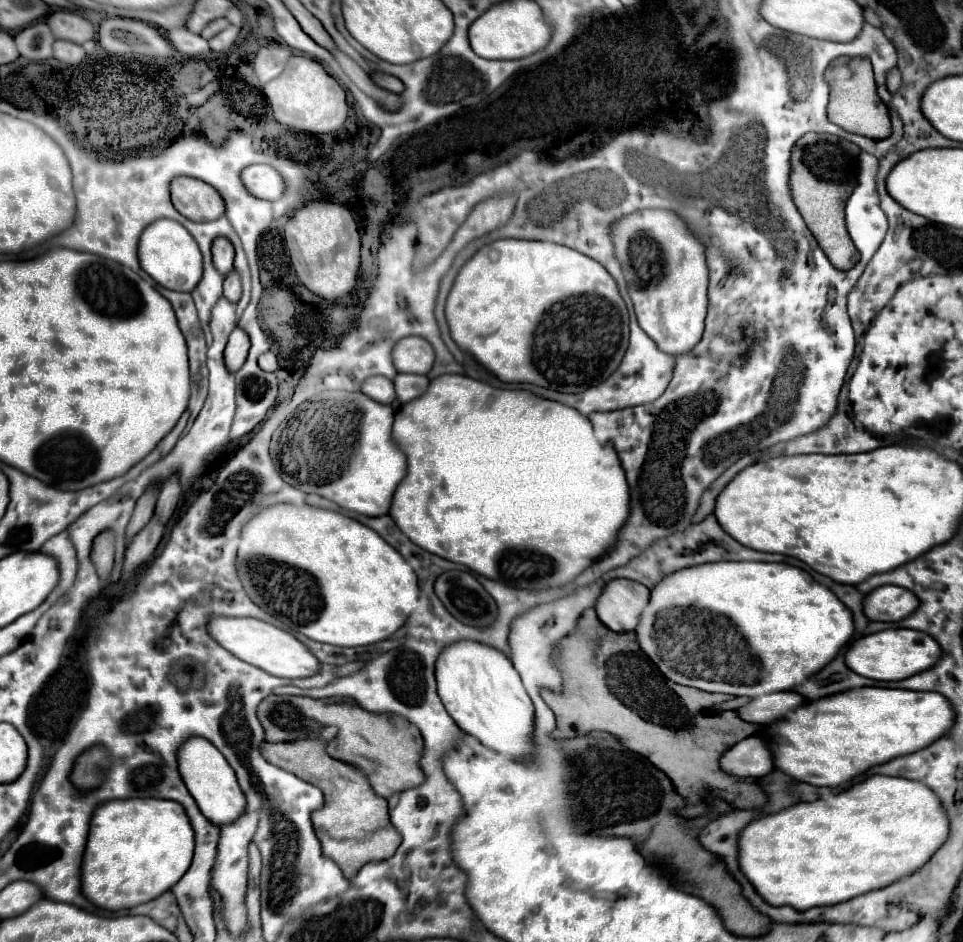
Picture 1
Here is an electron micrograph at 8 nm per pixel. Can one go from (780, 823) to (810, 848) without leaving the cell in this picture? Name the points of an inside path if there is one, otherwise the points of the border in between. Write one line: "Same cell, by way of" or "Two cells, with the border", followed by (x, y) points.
Same cell, by way of (781, 821), (788, 832)

